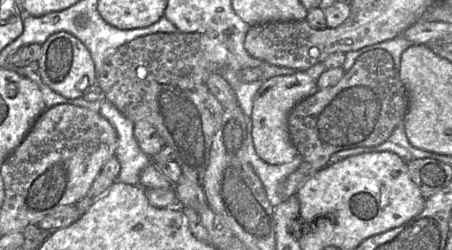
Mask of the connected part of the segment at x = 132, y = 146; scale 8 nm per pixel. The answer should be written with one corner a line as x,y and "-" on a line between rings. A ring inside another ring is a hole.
105,97
101,99
99,114
110,122
117,133
115,156
120,163
117,181
140,186
140,174
152,162
138,146
134,137
134,123
120,113

